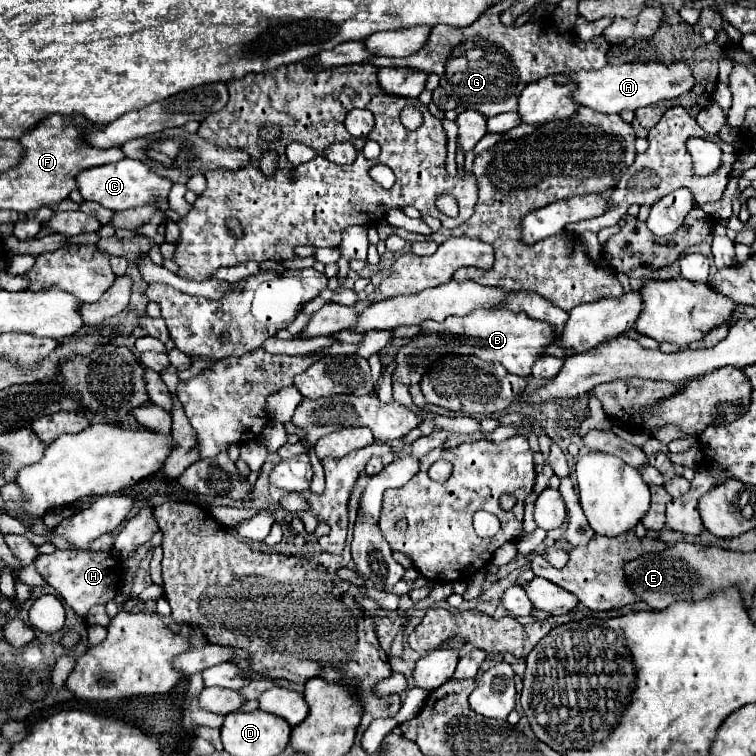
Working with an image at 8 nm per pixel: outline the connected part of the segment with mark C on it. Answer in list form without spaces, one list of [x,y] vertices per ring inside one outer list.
[[[121,159],[113,165],[85,169],[77,175],[75,183],[77,183],[77,189],[83,197],[83,201],[101,203],[103,207],[107,207],[111,211],[123,211],[123,209],[131,209],[137,205],[145,205],[145,203],[153,201],[155,195],[167,191],[167,187],[169,187],[167,179],[155,175],[145,163],[135,161],[135,159]]]

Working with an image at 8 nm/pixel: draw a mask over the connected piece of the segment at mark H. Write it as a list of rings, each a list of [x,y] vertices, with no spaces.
[[[59,551],[51,555],[39,555],[35,559],[35,567],[39,575],[63,597],[63,601],[81,617],[89,613],[93,605],[107,603],[117,595],[121,563],[113,553],[103,551]]]

